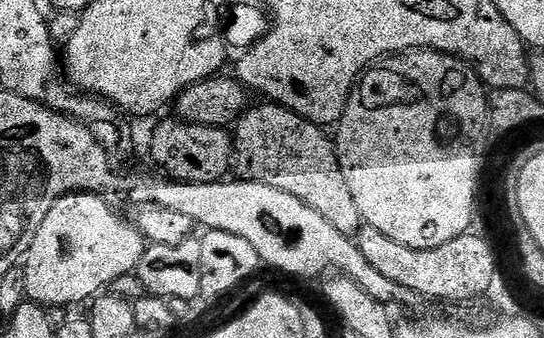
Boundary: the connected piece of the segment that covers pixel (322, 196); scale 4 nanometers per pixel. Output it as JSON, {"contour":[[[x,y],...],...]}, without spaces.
{"contour":[[[272,103],[254,104],[236,122],[235,130],[235,169],[244,180],[267,183],[270,187],[279,187],[279,191],[287,191],[287,195],[295,195],[295,199],[303,199],[307,207],[312,207],[331,223],[331,227],[343,231],[343,235],[356,238],[357,232],[362,229],[363,222],[359,215],[359,207],[347,188],[347,178],[343,175],[343,167],[339,167],[339,155],[332,136],[329,137],[324,128],[313,121],[303,119],[297,113],[292,113],[284,105]]]}

